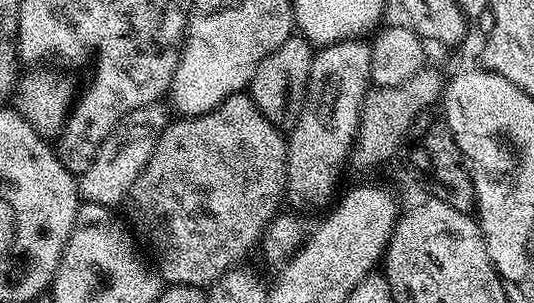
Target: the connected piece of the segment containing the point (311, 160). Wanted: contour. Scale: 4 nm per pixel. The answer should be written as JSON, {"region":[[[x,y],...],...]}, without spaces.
{"region":[[[362,39],[342,40],[336,44],[328,44],[320,47],[318,51],[311,57],[311,69],[309,70],[309,82],[307,83],[307,97],[303,103],[301,114],[297,118],[295,125],[289,129],[287,136],[287,190],[285,193],[286,199],[291,200],[291,204],[295,208],[319,208],[322,204],[330,205],[333,197],[336,195],[335,187],[339,184],[339,179],[343,176],[343,167],[348,167],[351,159],[351,148],[357,139],[359,130],[359,119],[361,118],[361,110],[363,109],[363,98],[369,91],[369,81],[371,79],[371,45],[364,42]]]}

